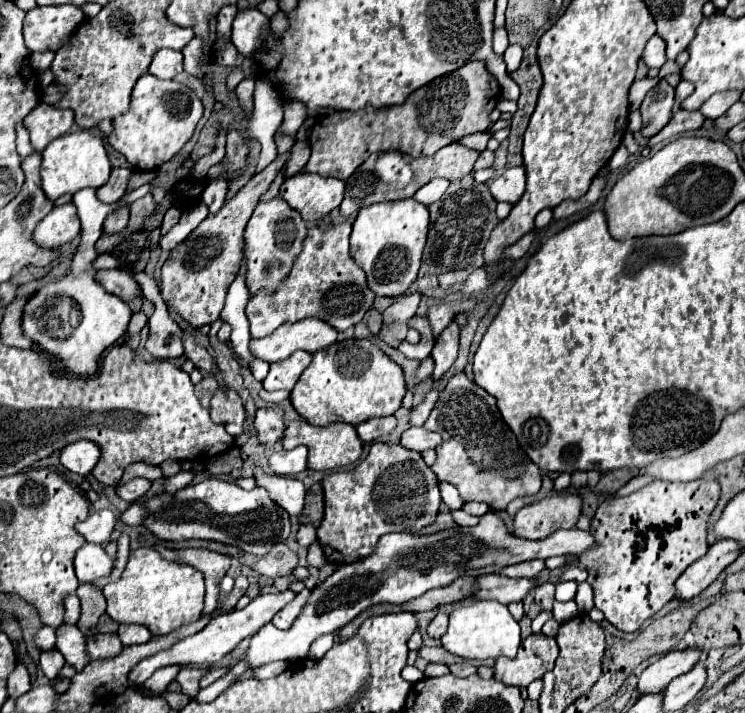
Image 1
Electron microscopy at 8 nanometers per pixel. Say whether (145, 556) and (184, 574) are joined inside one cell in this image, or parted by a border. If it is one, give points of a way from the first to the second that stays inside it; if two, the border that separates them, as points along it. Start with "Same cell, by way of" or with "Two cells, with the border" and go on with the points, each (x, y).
Same cell, by way of (161, 573)

